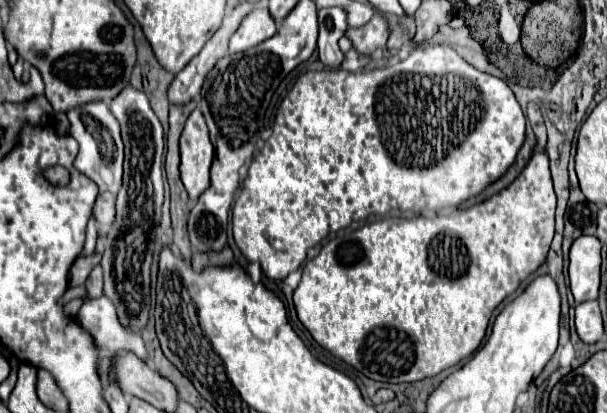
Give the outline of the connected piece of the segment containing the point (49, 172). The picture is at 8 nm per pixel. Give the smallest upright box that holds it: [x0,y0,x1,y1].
[44,165,70,186]

